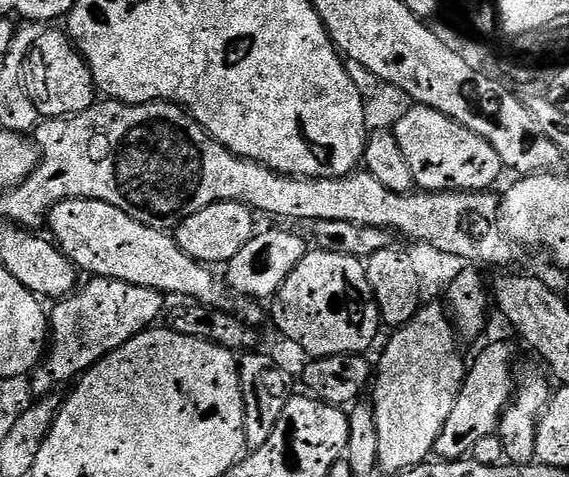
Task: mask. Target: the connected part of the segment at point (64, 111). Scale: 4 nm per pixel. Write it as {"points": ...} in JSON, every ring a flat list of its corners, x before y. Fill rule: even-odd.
{"points":[[45,29,41,37,37,37,27,53,23,86,43,119,66,119,77,113,85,113,85,109,97,102,93,73,83,54,71,42,71,36,63,29]]}

